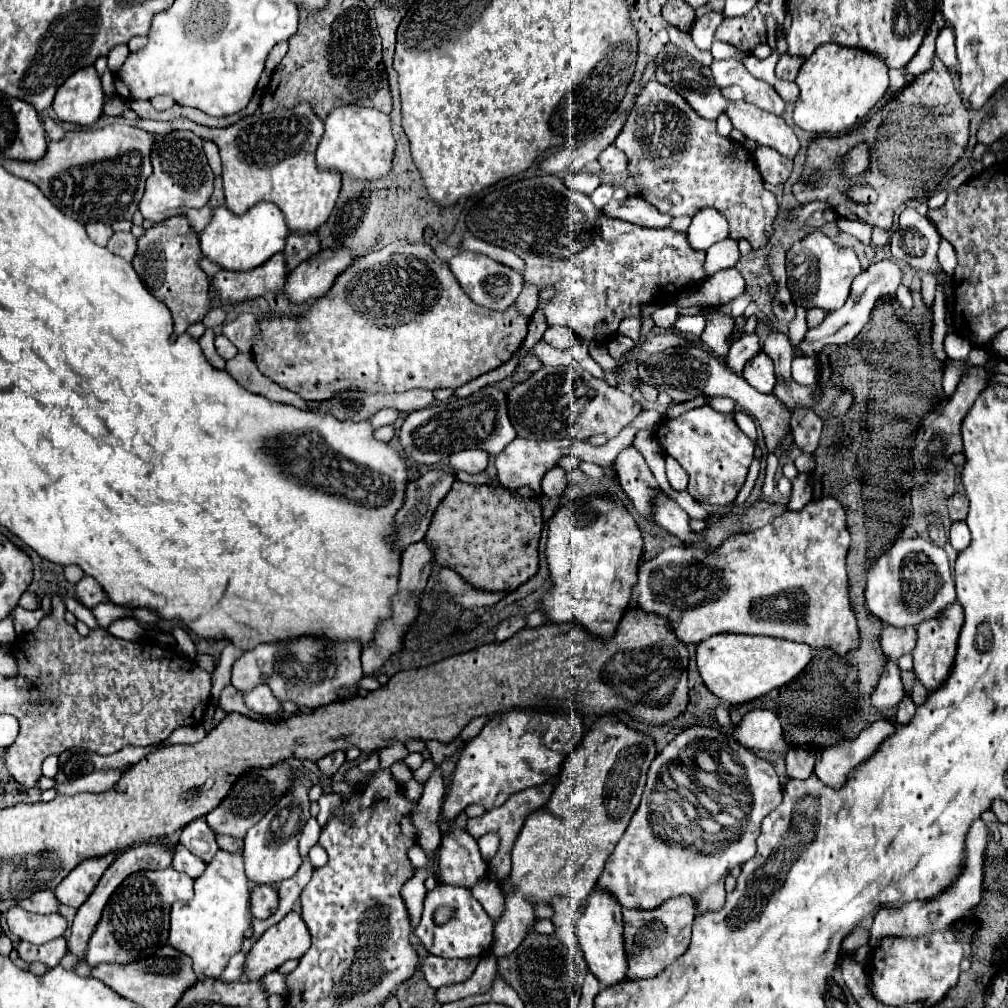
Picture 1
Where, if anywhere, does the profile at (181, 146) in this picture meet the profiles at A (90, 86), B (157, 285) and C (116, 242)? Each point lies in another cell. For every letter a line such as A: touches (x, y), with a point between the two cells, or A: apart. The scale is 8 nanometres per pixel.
A: apart
B: touches (167, 218)
C: apart

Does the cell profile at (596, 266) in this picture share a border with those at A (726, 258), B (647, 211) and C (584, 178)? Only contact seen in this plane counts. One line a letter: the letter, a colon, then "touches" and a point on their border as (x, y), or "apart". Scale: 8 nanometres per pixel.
A: touches (703, 265)
B: touches (631, 223)
C: touches (574, 189)

